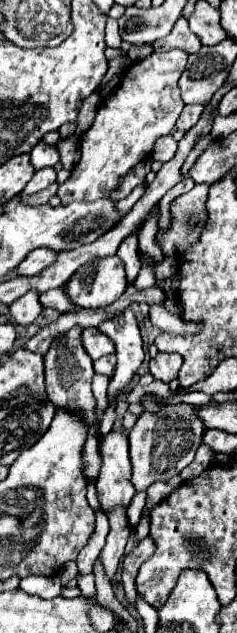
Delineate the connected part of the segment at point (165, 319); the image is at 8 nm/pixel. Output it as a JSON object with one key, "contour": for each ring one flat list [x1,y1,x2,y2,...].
{"contour":[[165,300,161,304,155,304,149,308,149,320,153,326,157,326,159,330,165,332,175,332,175,334,183,334,183,332,197,332,199,326,193,322,185,322,181,320,177,314,171,314,165,308]]}

